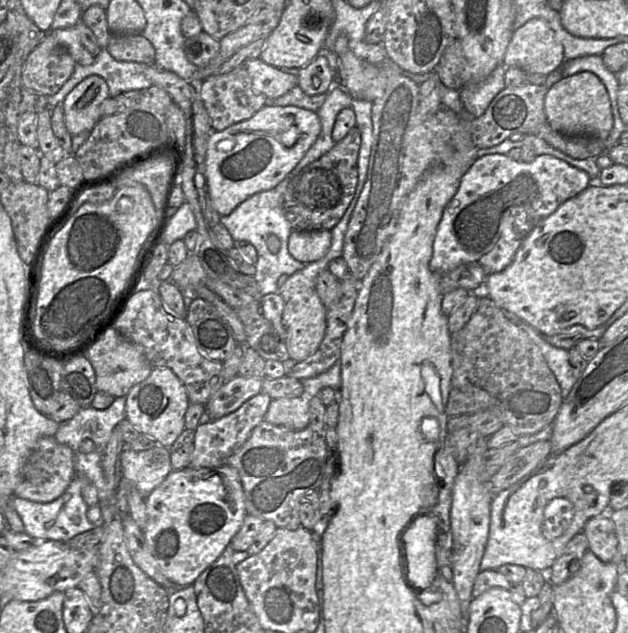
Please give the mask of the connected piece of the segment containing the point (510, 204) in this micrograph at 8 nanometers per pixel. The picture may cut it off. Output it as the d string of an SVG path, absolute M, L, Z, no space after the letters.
M492 154L478 158L461 178L458 191L451 201L446 205L443 211L442 218L437 227L437 232L433 242L433 254L429 263L430 269L436 274L443 276L462 264L476 262L484 268L487 275L503 271L512 263L523 241L534 230L534 228L538 226L544 219L553 214L567 200L579 195L585 189L587 189L590 186L590 183L591 179L587 172L570 166L565 161L555 158L551 155L537 156L530 163L514 161L504 154Z

